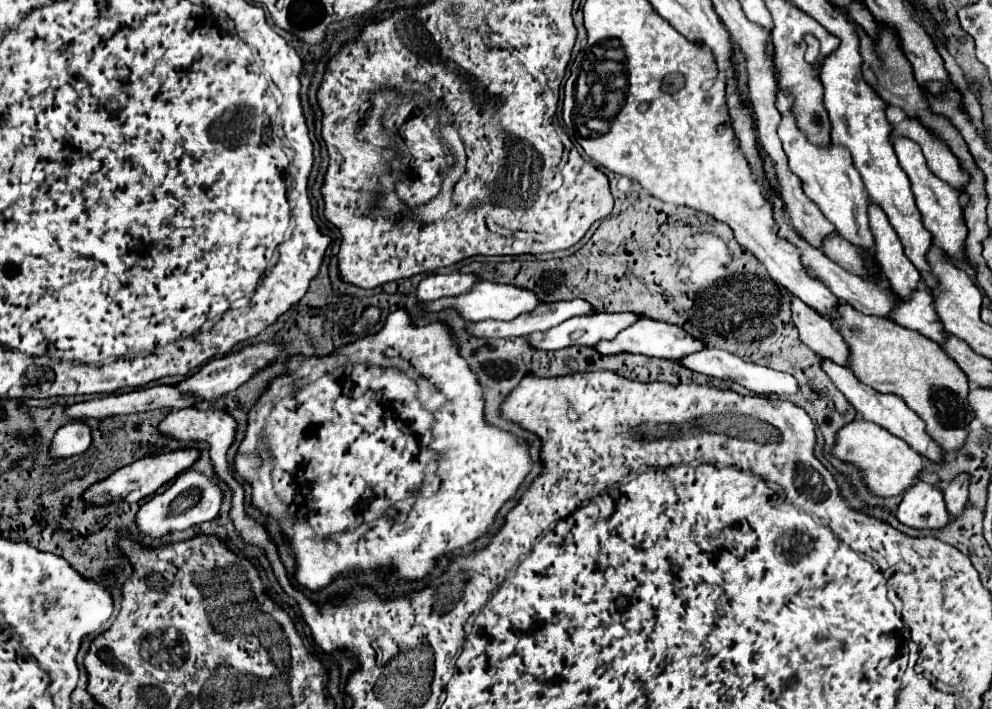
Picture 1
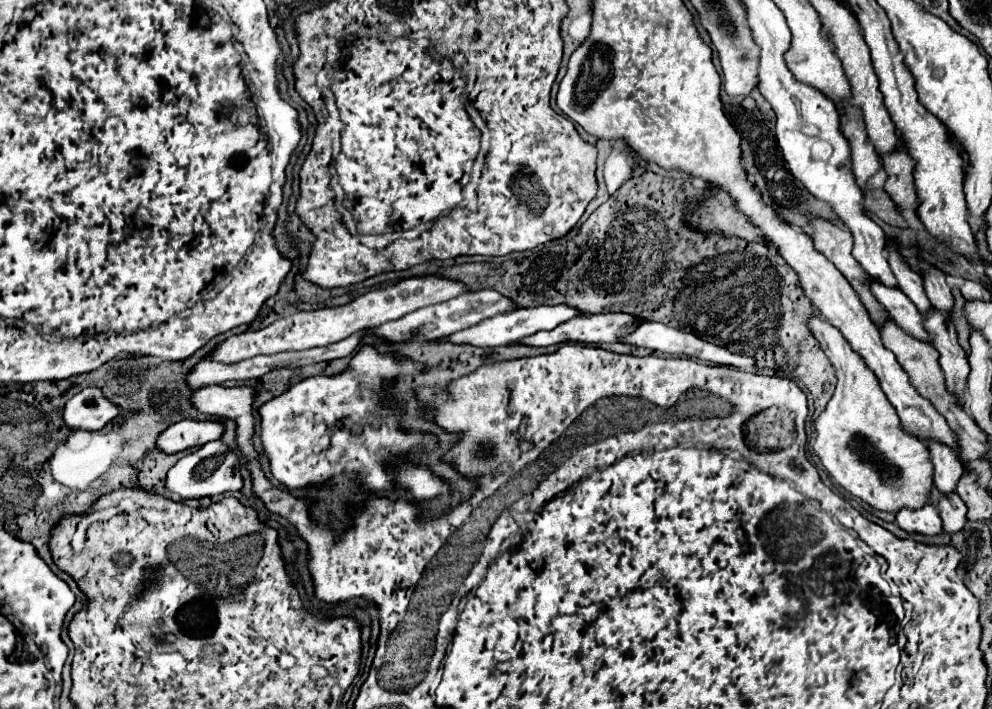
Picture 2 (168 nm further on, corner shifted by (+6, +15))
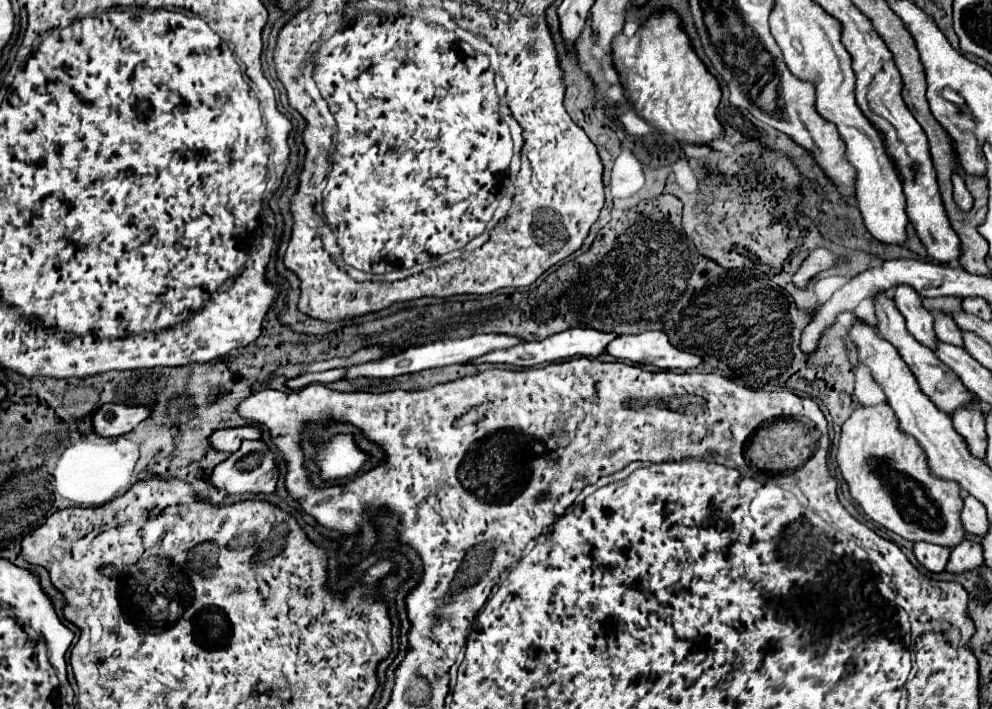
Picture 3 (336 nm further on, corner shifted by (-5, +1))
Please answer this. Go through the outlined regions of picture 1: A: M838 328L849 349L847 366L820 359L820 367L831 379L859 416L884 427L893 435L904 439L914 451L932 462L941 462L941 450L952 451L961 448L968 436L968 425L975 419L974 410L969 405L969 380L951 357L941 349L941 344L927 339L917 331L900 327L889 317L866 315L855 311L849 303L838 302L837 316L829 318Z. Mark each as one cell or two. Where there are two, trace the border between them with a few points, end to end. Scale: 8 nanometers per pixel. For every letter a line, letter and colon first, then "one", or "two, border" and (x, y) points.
A: two, border (846, 366), (875, 390), (897, 394), (921, 420), (925, 432), (941, 449)

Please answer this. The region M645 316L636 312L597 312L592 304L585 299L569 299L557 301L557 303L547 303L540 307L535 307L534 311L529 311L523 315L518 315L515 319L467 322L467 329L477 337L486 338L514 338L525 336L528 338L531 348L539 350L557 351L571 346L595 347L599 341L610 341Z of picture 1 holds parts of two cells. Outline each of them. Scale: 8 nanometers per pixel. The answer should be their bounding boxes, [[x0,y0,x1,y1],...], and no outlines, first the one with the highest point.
[[467,299,597,338],[528,312,645,351]]

